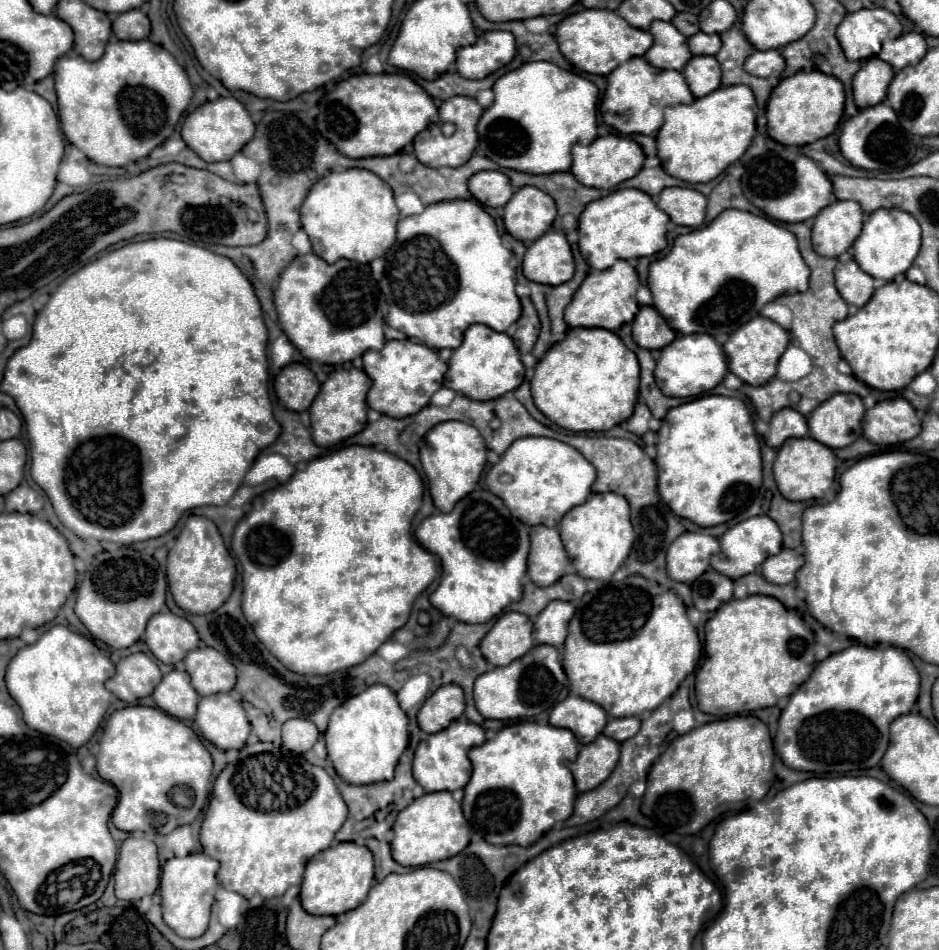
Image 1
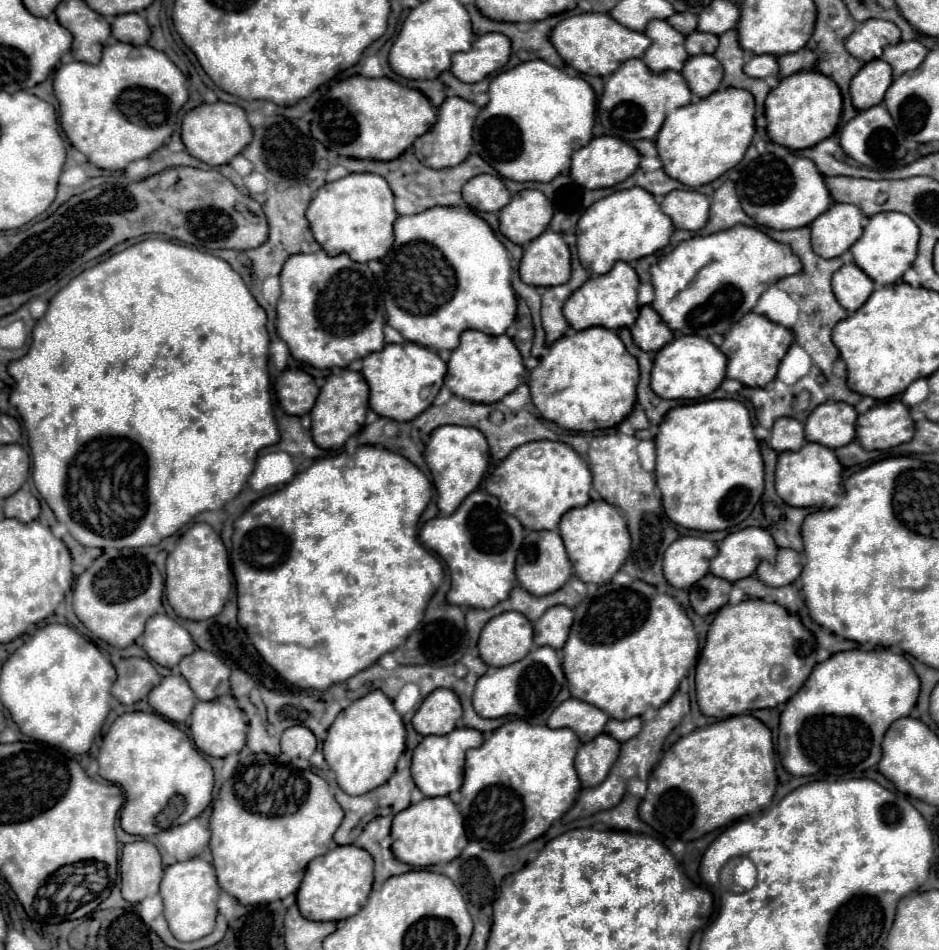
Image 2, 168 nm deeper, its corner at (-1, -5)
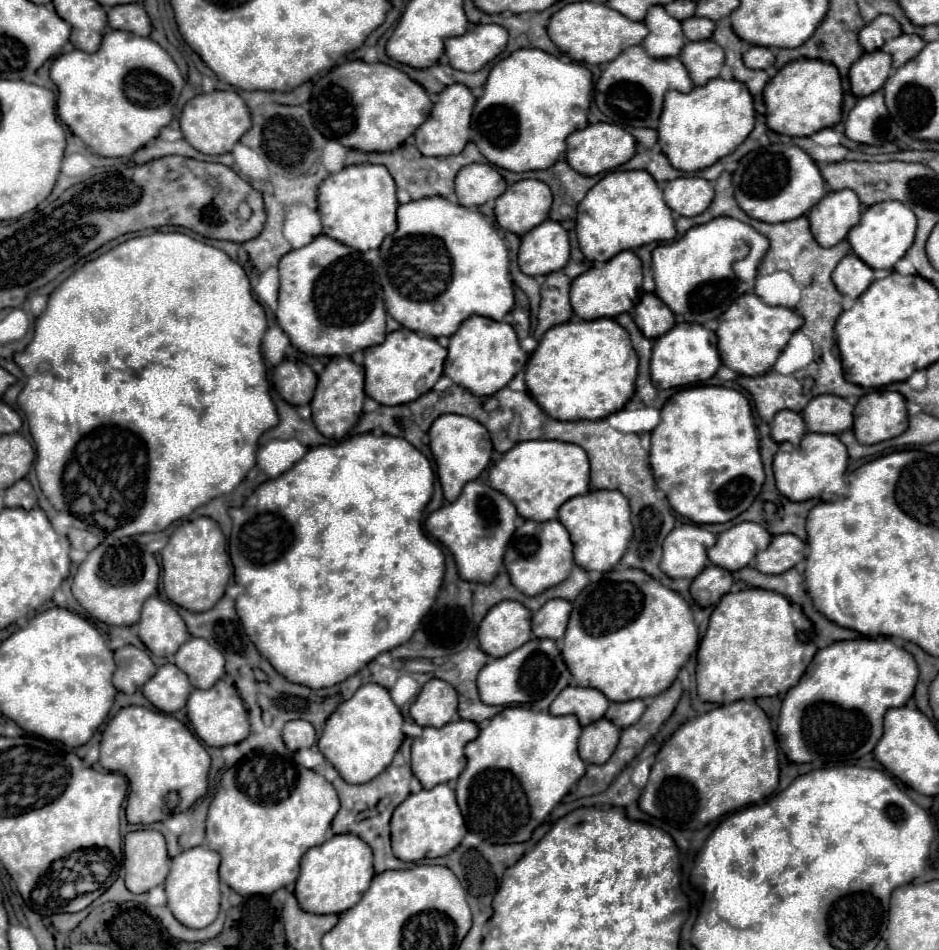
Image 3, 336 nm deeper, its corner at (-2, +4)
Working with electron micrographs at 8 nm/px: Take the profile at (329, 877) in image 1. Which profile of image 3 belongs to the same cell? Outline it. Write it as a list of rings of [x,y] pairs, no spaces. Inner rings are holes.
[[[334,835],[330,841],[306,851],[300,861],[294,895],[308,913],[342,913],[360,901],[362,893],[370,887],[372,877],[372,849],[358,835]]]

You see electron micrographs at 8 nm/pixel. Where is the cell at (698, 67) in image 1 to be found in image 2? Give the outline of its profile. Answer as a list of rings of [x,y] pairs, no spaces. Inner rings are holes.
[[[699,54],[699,56],[691,56],[685,62],[681,74],[685,76],[691,92],[697,98],[705,98],[721,88],[723,66],[717,62],[715,56]]]

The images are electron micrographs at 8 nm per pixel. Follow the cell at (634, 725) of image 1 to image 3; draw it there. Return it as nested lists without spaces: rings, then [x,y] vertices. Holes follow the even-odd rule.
[[[634,699],[634,701],[626,701],[626,703],[612,703],[606,711],[606,719],[614,721],[614,725],[618,725],[620,729],[634,725],[642,713],[644,713],[646,705],[642,699]]]

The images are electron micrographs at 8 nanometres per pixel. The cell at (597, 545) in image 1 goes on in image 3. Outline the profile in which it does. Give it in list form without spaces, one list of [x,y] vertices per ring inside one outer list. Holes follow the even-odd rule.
[[[588,491],[582,497],[572,497],[560,507],[558,519],[570,533],[574,561],[586,571],[612,571],[622,559],[634,531],[628,499],[620,491]]]

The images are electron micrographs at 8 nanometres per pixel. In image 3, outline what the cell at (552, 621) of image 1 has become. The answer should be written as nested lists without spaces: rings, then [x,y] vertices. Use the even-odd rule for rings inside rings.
[[[562,599],[548,601],[532,617],[532,633],[538,639],[562,639],[566,631],[566,621],[570,617],[572,605]]]

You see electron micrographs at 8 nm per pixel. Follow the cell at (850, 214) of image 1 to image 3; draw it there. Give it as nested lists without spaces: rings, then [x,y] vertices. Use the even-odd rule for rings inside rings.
[[[830,191],[808,211],[814,239],[822,247],[832,247],[846,239],[848,231],[860,221],[860,201],[854,191]]]

